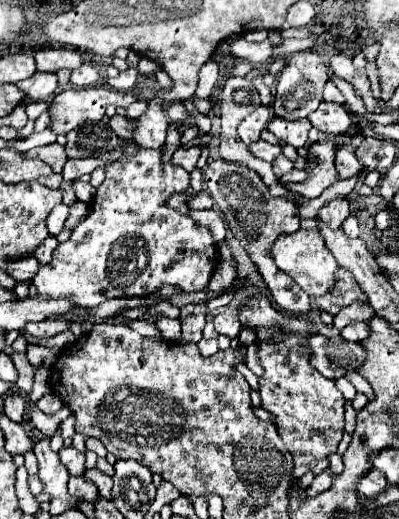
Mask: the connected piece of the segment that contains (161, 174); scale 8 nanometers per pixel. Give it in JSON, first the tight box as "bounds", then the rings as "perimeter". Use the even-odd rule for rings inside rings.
{"bounds":[33,144,217,308],"perimeter":[[[137,144],[135,148],[133,154],[123,154],[103,166],[105,180],[91,200],[89,216],[33,278],[39,294],[71,296],[77,306],[93,308],[119,296],[151,294],[165,284],[179,286],[183,292],[207,288],[217,266],[217,244],[211,232],[189,216],[157,216],[167,198],[189,188],[189,172],[163,162],[161,148],[147,150]],[[129,242],[145,242],[147,264],[129,264],[129,250],[137,250]]]}

